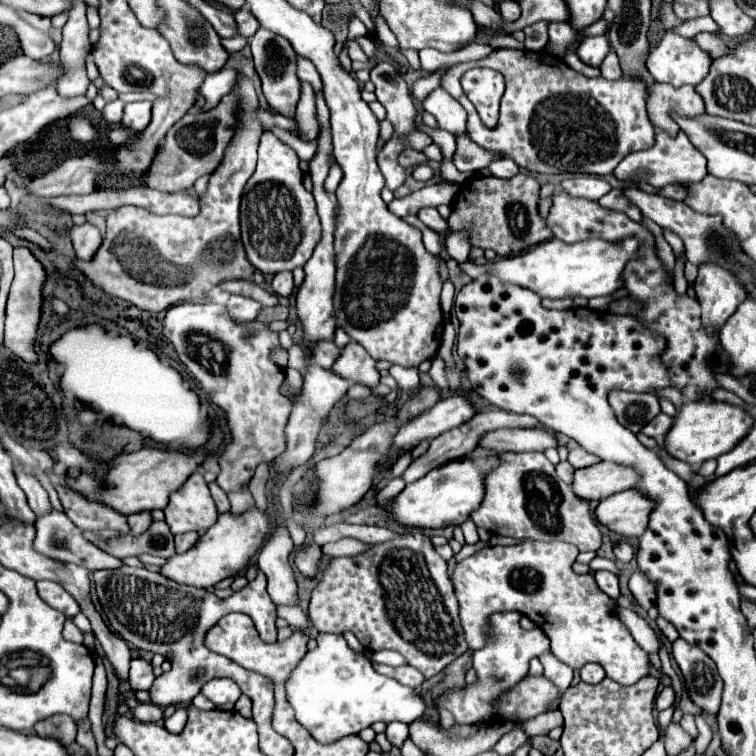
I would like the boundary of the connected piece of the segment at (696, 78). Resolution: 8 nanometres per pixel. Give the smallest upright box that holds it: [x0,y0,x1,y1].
[646,31,712,87]

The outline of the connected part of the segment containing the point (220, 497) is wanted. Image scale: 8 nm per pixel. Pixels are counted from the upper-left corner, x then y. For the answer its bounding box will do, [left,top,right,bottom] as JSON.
[208,483,230,513]

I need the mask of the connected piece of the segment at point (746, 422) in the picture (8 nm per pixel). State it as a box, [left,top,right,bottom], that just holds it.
[662,401,754,467]

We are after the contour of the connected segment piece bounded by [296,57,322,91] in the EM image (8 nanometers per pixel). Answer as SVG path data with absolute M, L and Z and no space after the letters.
M298 57L298 69L296 69L296 73L298 73L300 81L308 81L314 87L314 91L318 91L322 87L322 79L320 79L314 63L310 63L308 59Z

